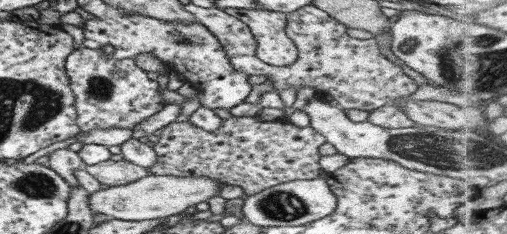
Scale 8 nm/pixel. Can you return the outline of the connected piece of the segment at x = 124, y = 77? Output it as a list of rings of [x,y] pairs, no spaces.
[[[83,46],[73,49],[64,60],[64,71],[68,76],[69,90],[73,94],[73,108],[75,108],[75,122],[81,132],[93,128],[128,128],[133,130],[135,124],[155,114],[165,104],[157,81],[147,79],[147,74],[141,70],[131,58],[113,58],[99,50],[91,50]]]

